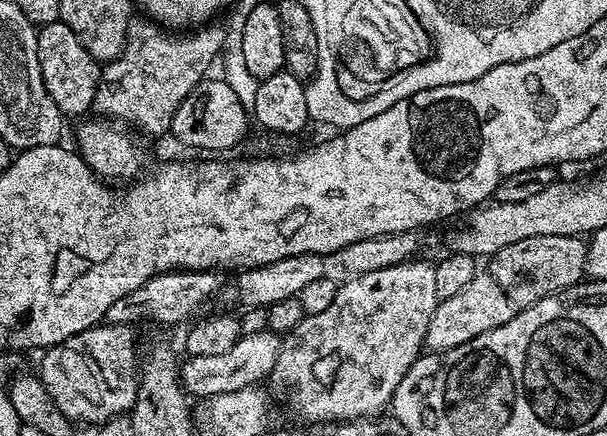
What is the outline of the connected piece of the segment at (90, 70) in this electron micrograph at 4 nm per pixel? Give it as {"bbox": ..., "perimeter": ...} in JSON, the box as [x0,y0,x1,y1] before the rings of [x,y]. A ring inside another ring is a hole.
{"bbox":[35,21,100,117],"perimeter":[[[62,21],[42,24],[36,30],[35,36],[41,77],[45,81],[49,97],[53,97],[53,105],[57,105],[57,109],[64,117],[83,114],[86,116],[95,105],[100,63],[92,57],[89,49],[85,49],[85,45],[81,45],[81,41],[77,41],[77,33],[73,33],[73,29],[69,29],[69,25],[65,25]]]}

